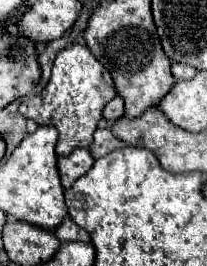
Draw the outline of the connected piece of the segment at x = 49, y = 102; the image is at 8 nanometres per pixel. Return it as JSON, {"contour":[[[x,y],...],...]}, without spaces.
{"contour":[[[72,45],[56,55],[48,85],[38,97],[20,103],[20,113],[28,119],[34,119],[38,125],[54,125],[60,133],[56,153],[70,155],[78,147],[90,147],[92,135],[98,127],[98,121],[102,119],[102,109],[114,95],[114,81],[106,67],[86,45]]]}

